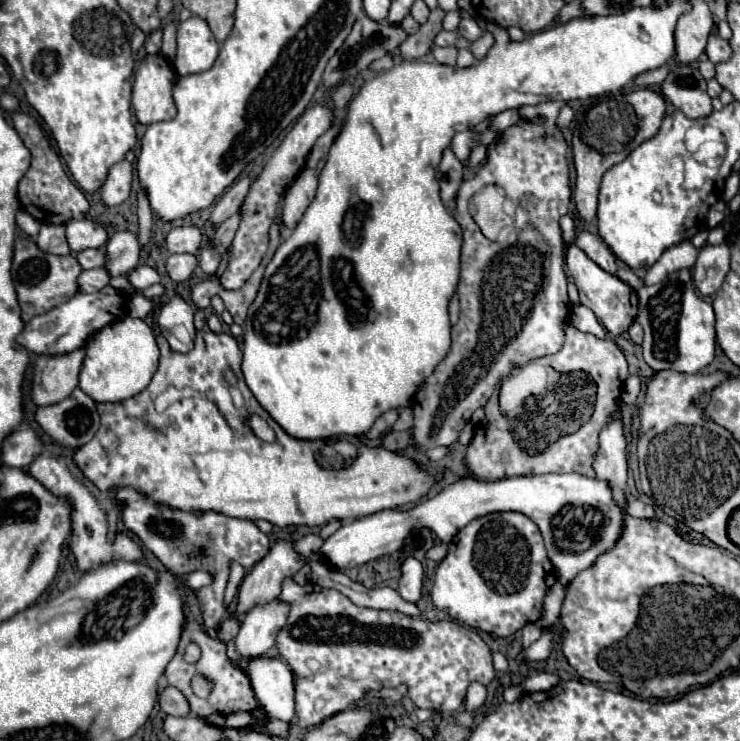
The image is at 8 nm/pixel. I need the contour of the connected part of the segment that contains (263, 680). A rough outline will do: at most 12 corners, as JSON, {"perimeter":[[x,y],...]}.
{"perimeter":[[253,658],[247,676],[269,718],[295,718],[293,674],[279,658]]}

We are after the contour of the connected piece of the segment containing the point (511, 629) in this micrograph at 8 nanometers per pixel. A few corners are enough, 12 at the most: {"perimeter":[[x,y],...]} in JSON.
{"perimeter":[[521,512],[475,518],[449,542],[431,598],[507,638],[557,582]]}

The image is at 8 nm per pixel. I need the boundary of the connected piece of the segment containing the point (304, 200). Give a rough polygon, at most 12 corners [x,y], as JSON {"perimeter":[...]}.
{"perimeter":[[301,170],[283,202],[283,224],[295,228],[315,198],[317,174]]}

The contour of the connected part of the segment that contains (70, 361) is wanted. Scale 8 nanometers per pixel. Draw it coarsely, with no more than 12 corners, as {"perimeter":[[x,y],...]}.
{"perimeter":[[83,350],[39,356],[31,400],[51,406],[79,384]]}

